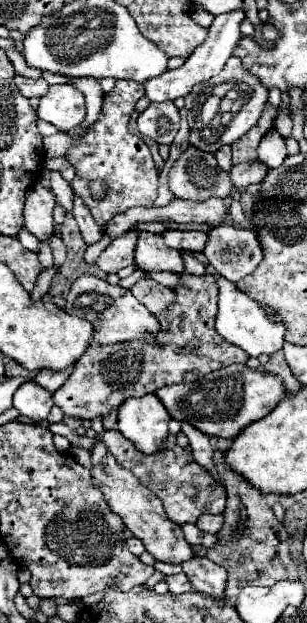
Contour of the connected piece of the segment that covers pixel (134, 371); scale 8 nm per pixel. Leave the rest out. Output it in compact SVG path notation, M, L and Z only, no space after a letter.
M181 273L181 283L175 287L175 291L177 291L177 301L165 313L157 315L157 319L161 321L161 327L163 327L163 333L159 333L157 341L163 347L155 347L155 345L149 345L143 341L127 341L127 343L117 343L117 345L95 345L93 343L87 349L87 353L79 359L79 363L75 365L73 373L63 383L63 387L59 387L53 393L55 405L67 417L79 417L79 419L103 417L103 415L111 413L113 409L117 409L129 397L143 397L147 393L155 393L155 389L159 389L163 385L191 383L191 381L197 381L199 377L203 377L211 371L223 369L231 363L245 363L247 361L247 353L243 349L223 341L223 337L219 337L215 331L217 285L211 275L195 277L189 273Z

